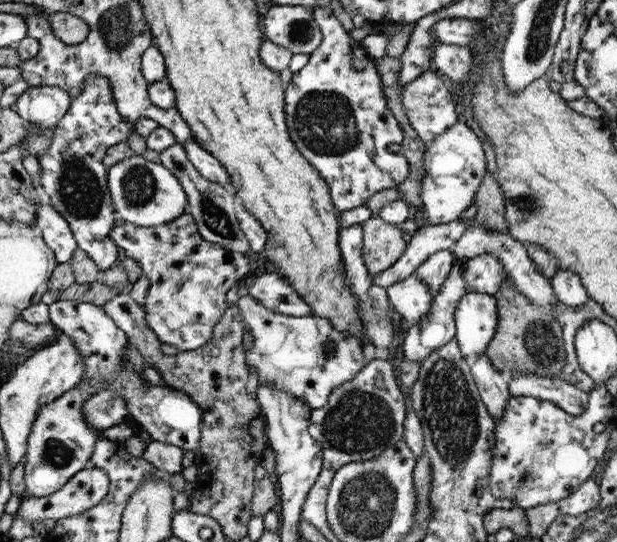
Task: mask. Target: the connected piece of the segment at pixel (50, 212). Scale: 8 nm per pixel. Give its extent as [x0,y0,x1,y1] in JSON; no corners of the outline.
[34,204,79,263]

